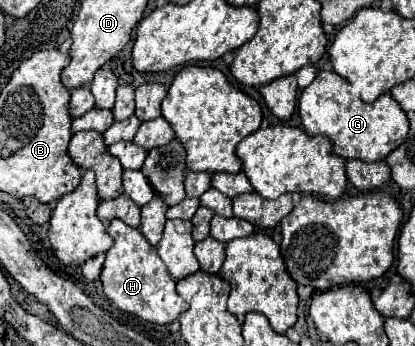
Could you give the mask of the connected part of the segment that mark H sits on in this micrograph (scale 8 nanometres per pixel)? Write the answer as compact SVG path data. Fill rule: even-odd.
M112 219L108 233L112 235L114 245L106 253L100 281L110 301L118 309L156 325L166 325L178 319L180 313L186 311L186 301L176 293L176 281L170 277L156 247L148 243L140 229L126 225L122 219Z

